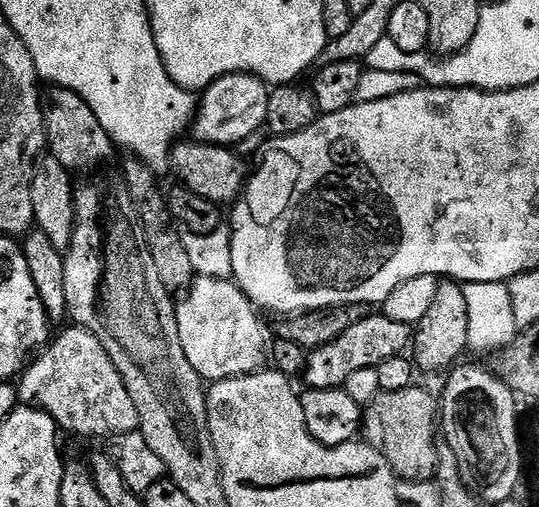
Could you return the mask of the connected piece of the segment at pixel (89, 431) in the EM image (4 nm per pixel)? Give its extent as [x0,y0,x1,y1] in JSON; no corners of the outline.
[20,327,139,439]

